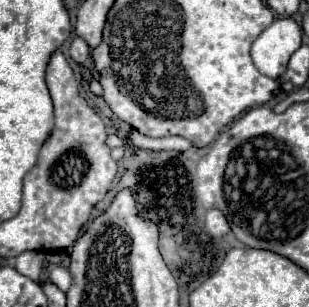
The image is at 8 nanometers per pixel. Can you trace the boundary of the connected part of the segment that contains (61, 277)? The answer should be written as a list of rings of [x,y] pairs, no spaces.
[[[54,266],[50,272],[50,280],[60,288],[60,290],[68,290],[70,288],[70,272],[62,266]]]

